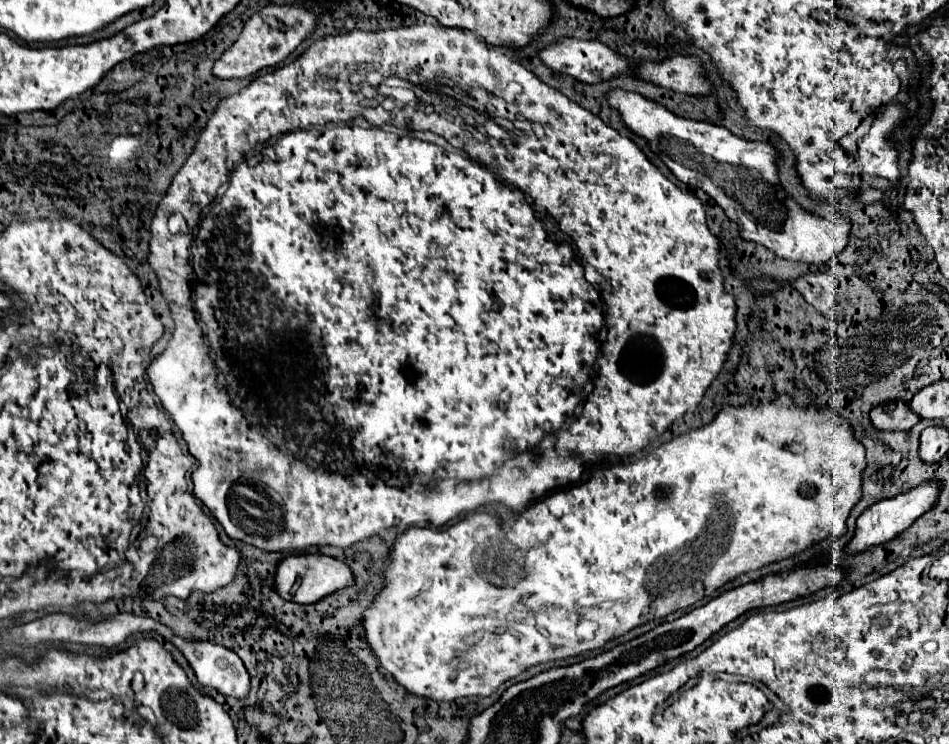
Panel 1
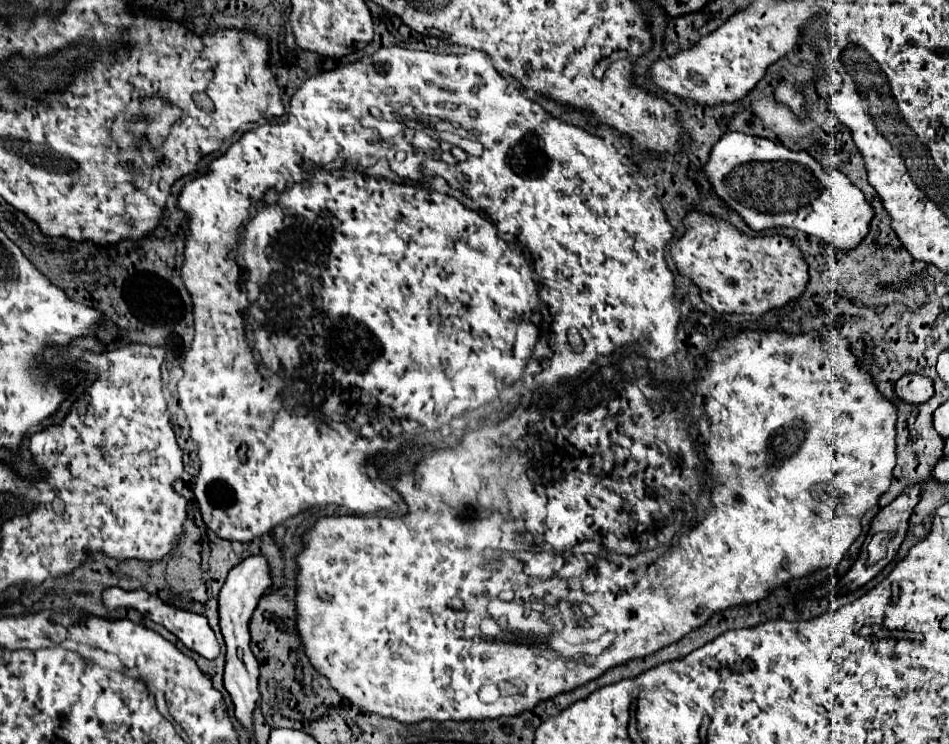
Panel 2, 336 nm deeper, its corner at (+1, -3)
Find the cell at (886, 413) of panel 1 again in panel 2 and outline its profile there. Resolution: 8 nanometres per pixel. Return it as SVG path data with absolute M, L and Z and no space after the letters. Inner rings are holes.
M903 375L895 383L895 393L909 405L921 405L933 397L933 383L921 375Z

